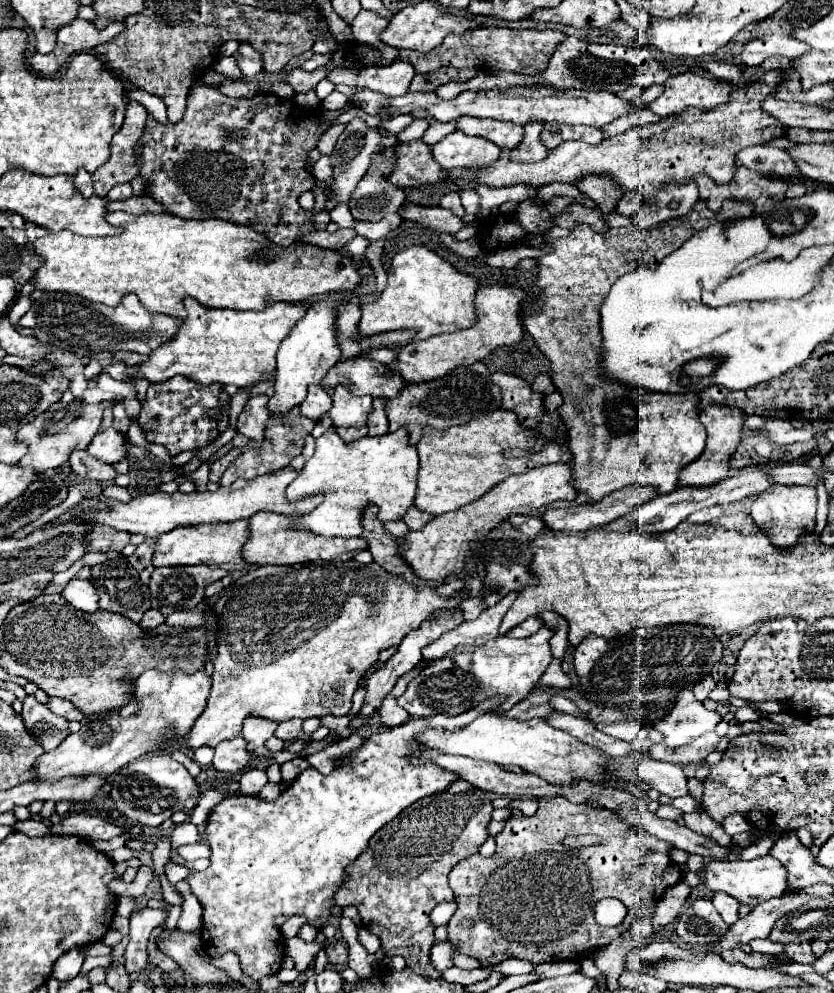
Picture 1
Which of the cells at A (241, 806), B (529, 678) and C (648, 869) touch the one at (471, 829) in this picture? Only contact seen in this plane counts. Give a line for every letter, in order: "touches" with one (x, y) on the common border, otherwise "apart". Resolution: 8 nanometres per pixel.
A: touches (378, 830)
B: apart
C: touches (451, 870)

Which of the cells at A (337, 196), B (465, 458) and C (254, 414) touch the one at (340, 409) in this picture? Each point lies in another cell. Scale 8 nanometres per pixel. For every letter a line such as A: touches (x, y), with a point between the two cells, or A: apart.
A: apart
B: apart
C: apart

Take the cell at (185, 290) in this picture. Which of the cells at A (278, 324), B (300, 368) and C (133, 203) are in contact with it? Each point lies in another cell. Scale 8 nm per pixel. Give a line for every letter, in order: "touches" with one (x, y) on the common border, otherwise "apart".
A: touches (233, 307)
B: touches (332, 293)
C: touches (137, 214)

